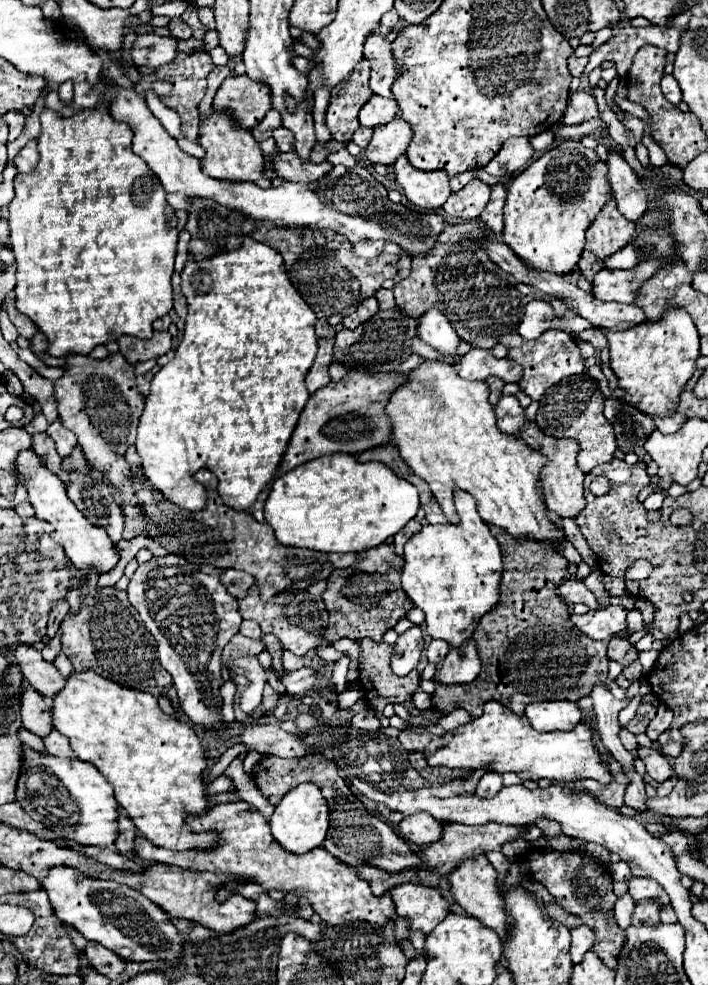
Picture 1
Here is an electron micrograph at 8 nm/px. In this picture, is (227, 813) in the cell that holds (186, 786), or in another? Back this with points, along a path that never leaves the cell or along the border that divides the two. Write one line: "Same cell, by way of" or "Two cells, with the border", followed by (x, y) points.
Two cells, with the border (185, 851), (204, 851), (218, 847), (219, 834), (216, 831), (195, 833), (187, 823), (190, 816), (204, 815), (210, 807)

